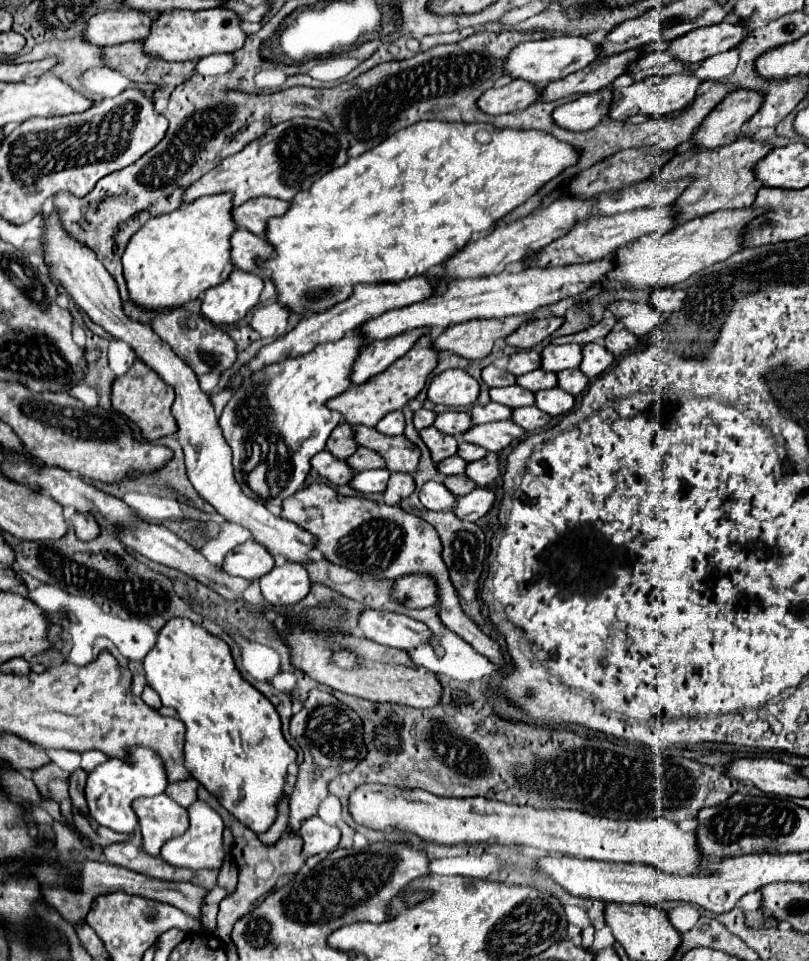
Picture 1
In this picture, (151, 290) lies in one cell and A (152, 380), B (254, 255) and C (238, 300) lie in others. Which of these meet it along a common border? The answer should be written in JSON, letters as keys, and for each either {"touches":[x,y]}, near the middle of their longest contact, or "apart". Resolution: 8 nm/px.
{"A":"apart","B":{"touches":[230,248]},"C":{"touches":[217,284]}}

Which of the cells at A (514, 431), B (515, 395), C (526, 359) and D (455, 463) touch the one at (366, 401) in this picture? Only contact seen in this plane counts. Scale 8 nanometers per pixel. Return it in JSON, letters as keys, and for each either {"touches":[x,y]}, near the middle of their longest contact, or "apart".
{"A":"apart","B":"apart","C":"apart","D":"apart"}

